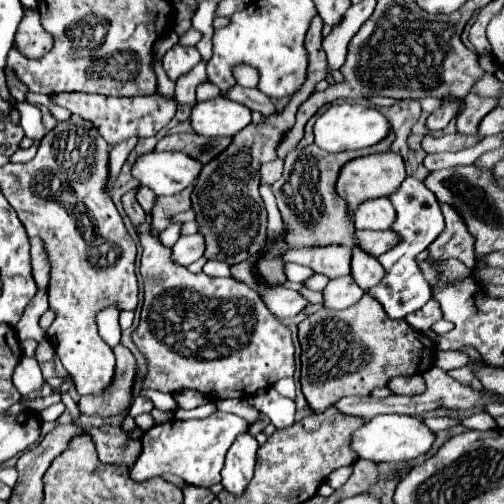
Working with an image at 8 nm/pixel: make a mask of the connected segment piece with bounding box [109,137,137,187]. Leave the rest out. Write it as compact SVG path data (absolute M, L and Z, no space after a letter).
M131 137L119 145L115 145L111 151L109 151L109 187L115 183L123 163L127 161L127 155L133 151L133 147L137 145L137 137Z

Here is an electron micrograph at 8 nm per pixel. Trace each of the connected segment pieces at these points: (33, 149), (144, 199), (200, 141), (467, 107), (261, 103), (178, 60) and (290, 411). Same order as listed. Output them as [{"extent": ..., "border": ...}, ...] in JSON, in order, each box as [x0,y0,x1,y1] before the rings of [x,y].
[{"extent":[9,145,37,163],"border":[[[33,145],[28,149],[20,148],[9,158],[9,160],[12,163],[26,163],[33,159],[37,153],[37,149],[37,145]]]},{"extent":[137,187,157,213],"border":[[[141,187],[141,189],[139,189],[139,193],[137,193],[137,201],[139,201],[139,203],[141,203],[141,207],[149,213],[149,211],[153,209],[155,201],[157,201],[157,195],[155,195],[151,189]]]},{"extent":[155,133,231,163],"border":[[[171,133],[159,139],[155,151],[181,151],[187,153],[201,163],[211,161],[217,157],[227,145],[231,143],[231,137],[203,137],[197,133]]]},{"extent":[457,93,497,135],"border":[[[469,93],[463,99],[463,109],[457,115],[457,131],[465,133],[465,135],[477,135],[477,127],[479,121],[497,107],[497,99],[495,97],[479,97]]]},{"extent":[227,85,277,117],"border":[[[235,85],[235,87],[229,89],[227,97],[245,105],[245,107],[249,107],[249,109],[253,109],[253,111],[259,111],[263,117],[269,117],[269,115],[277,113],[273,101],[267,95],[263,95],[259,89],[247,89],[247,87]]]},{"extent":[163,45,201,81],"border":[[[175,45],[163,55],[163,69],[171,81],[177,81],[185,73],[189,73],[199,61],[201,61],[201,55],[195,47]]]},{"extent":[249,387,295,429],"border":[[[273,387],[253,393],[249,397],[249,403],[261,413],[265,413],[277,429],[295,423],[295,401],[279,395]]]}]

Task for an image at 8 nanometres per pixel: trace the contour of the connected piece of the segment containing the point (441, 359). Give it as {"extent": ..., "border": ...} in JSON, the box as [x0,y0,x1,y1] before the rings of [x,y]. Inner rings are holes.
{"extent":[435,351,471,371],"border":[[[437,351],[437,359],[435,365],[441,367],[443,371],[451,371],[451,369],[459,369],[471,363],[471,357],[461,353],[461,351]]]}

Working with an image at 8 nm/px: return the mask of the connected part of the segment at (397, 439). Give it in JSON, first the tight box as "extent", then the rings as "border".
{"extent":[351,415,435,463],"border":[[[377,415],[367,421],[367,425],[359,427],[353,433],[351,449],[361,457],[361,459],[371,459],[377,463],[399,463],[399,461],[413,461],[421,455],[425,455],[435,441],[435,433],[427,429],[427,425],[409,415]]]}

